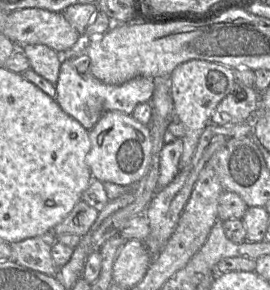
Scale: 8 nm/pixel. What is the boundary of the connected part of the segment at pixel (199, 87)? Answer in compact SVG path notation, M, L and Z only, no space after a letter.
M190 60L178 65L169 78L174 114L185 126L180 170L190 162L204 128L211 123L214 109L232 90L236 79L233 69L204 60Z

